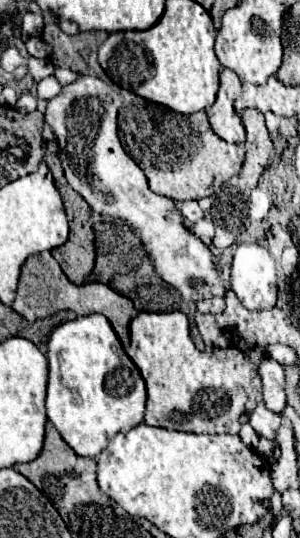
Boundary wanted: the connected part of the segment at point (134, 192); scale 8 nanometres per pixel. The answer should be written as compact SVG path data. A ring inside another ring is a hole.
M81 76L73 84L63 86L61 94L47 102L45 122L53 128L57 138L59 158L69 186L79 192L97 214L129 224L145 244L155 272L179 290L185 300L199 302L225 296L227 284L221 278L217 256L185 228L175 200L149 190L143 170L123 150L117 134L119 106L119 94L95 76Z

